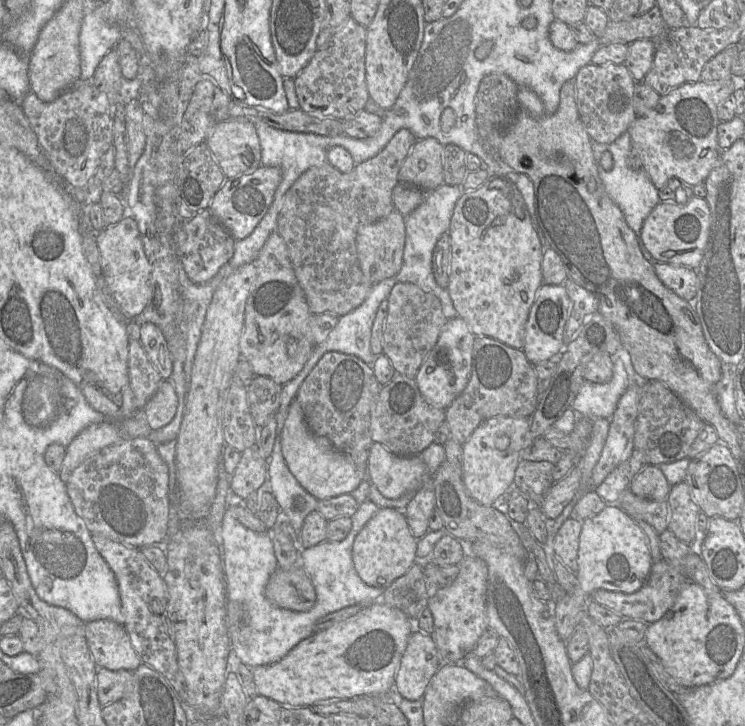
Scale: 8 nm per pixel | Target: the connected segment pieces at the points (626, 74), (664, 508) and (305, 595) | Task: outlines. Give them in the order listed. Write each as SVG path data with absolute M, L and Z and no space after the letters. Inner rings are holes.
M589 63L578 71L574 81L577 110L591 141L609 144L630 128L637 117L633 105L636 81L623 63Z
M626 489L618 499L620 508L634 520L642 520L660 534L668 528L669 505L667 500L657 502L640 498Z
M301 565L289 570L278 567L270 576L264 593L272 605L293 611L308 611L316 602L315 588Z

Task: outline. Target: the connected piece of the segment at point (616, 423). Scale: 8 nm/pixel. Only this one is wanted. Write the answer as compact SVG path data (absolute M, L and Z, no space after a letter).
M630 385L617 402L600 457L592 471L593 489L618 465L628 461L634 449L634 426L641 385Z

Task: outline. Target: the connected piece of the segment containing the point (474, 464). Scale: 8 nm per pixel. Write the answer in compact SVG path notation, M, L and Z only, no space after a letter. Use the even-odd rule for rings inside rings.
M494 416L484 420L472 432L470 437L462 444L462 480L469 495L484 506L495 507L507 515L507 502L503 494L512 487L515 470L521 460L521 451L524 449L524 438L530 426L528 417ZM498 436L507 436L509 445L505 449L496 446Z

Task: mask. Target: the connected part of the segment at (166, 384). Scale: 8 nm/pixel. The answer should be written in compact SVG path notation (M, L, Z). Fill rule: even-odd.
M163 380L141 411L141 415L148 423L151 430L158 430L168 425L176 415L178 398L175 388L168 380Z

